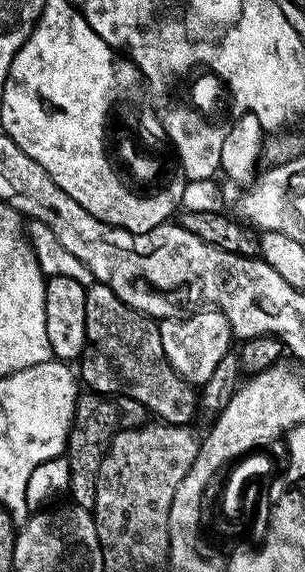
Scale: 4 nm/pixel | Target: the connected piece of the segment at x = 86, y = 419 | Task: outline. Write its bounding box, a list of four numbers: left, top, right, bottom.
[65,393,148,505]

